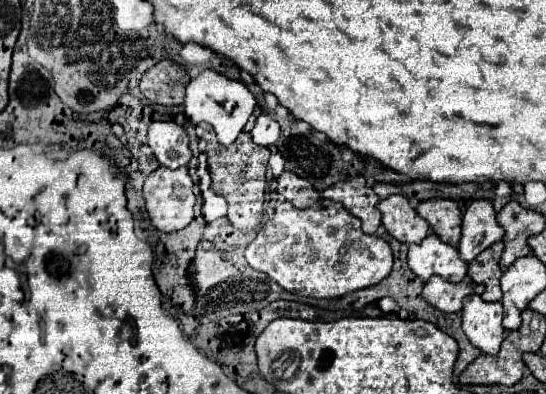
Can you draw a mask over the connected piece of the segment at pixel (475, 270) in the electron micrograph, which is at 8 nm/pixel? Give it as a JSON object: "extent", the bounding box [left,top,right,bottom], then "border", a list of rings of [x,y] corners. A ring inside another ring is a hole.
{"extent":[468,241,504,301],"border":[[[498,241],[494,243],[490,249],[482,251],[470,265],[468,265],[468,275],[484,285],[484,293],[482,293],[482,299],[484,301],[500,301],[502,299],[502,291],[500,291],[500,255],[502,255],[502,249],[504,249],[504,243]]]}

